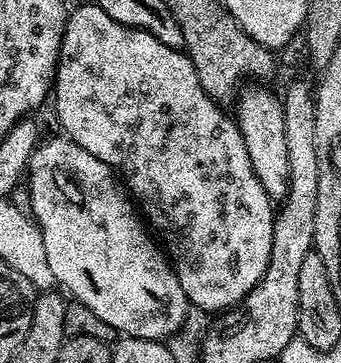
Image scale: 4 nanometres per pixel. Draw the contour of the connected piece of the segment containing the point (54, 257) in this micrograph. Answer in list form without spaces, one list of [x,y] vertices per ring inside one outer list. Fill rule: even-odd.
[[[59,138],[49,143],[41,142],[37,146],[28,162],[26,176],[28,199],[32,202],[30,211],[40,224],[50,273],[54,273],[57,284],[61,288],[64,286],[63,290],[69,296],[72,294],[71,298],[75,302],[86,305],[86,309],[94,309],[97,317],[102,317],[102,321],[106,321],[106,325],[110,325],[121,336],[129,339],[171,340],[184,326],[190,304],[167,254],[150,234],[137,204],[122,186],[116,172],[98,161],[98,157],[86,153],[86,149],[71,139]]]

